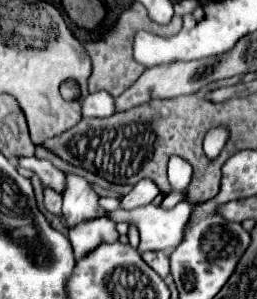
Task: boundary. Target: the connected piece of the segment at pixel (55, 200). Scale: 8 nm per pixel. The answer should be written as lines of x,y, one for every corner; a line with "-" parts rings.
43,188
43,194
45,194
45,208
51,212
51,214
57,214
61,216
61,194
55,192
53,188

